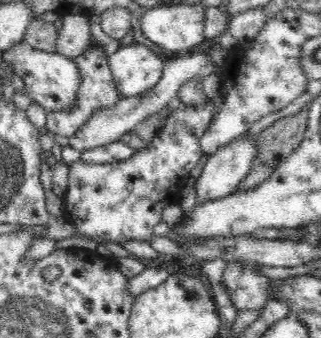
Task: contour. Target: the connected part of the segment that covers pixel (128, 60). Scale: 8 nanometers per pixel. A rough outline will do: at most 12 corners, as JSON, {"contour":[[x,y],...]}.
{"contour":[[134,43],[108,58],[119,95],[149,93],[163,60]]}

